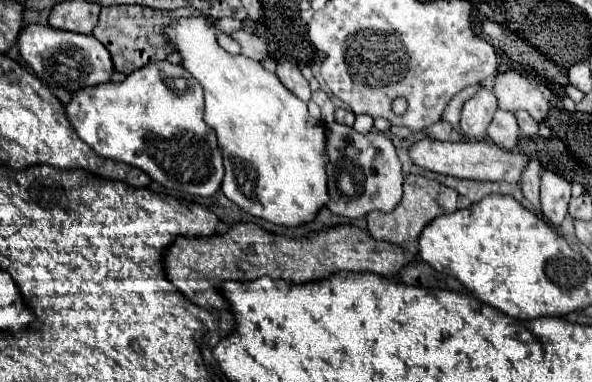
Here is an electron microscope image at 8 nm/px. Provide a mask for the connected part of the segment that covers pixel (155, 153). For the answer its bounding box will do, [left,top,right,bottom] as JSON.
[66,60,224,196]

